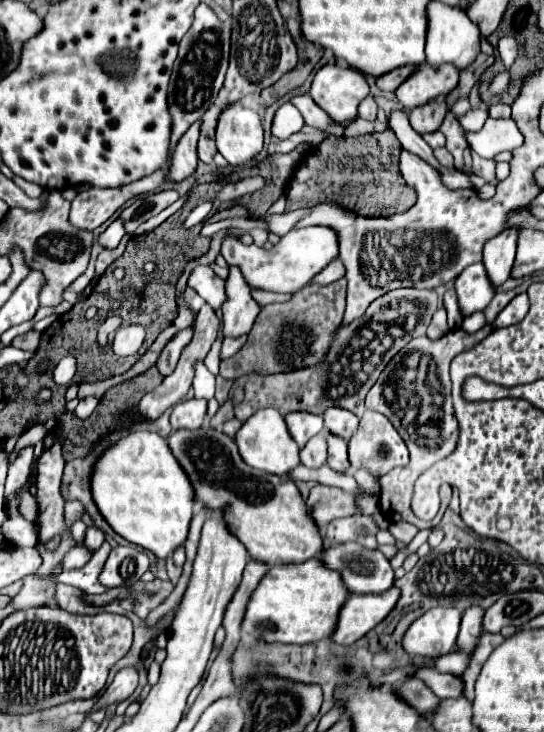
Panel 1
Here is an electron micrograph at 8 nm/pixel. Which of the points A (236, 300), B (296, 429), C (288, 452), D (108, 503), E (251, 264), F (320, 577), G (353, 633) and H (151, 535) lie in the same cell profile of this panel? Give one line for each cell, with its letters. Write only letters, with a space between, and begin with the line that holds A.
A
B
C
D H
E
F
G

